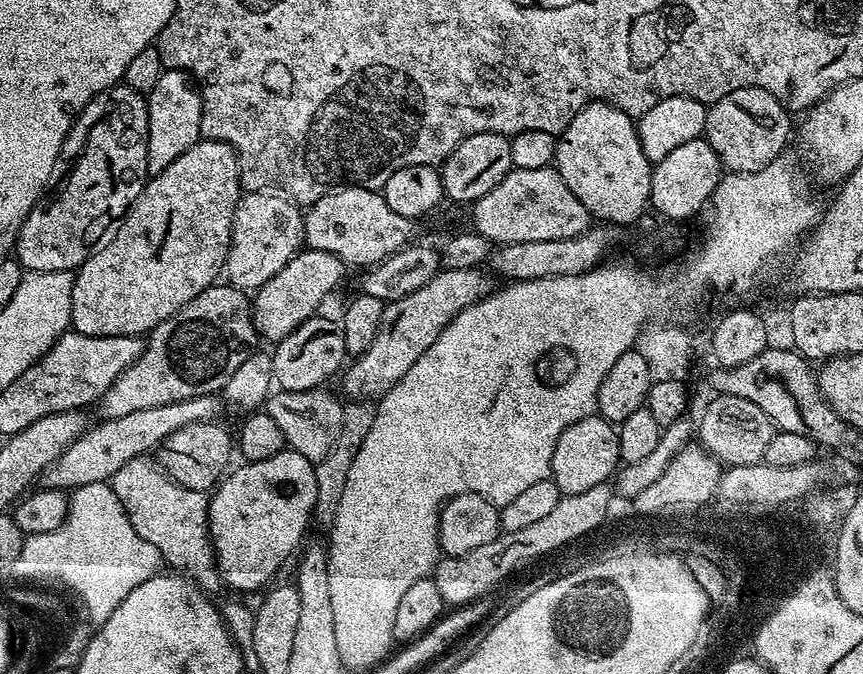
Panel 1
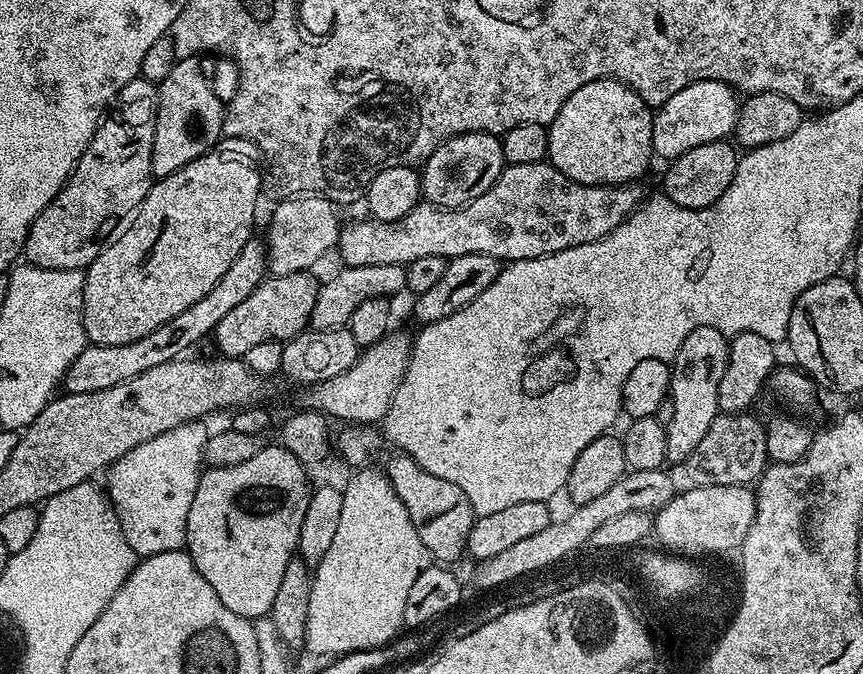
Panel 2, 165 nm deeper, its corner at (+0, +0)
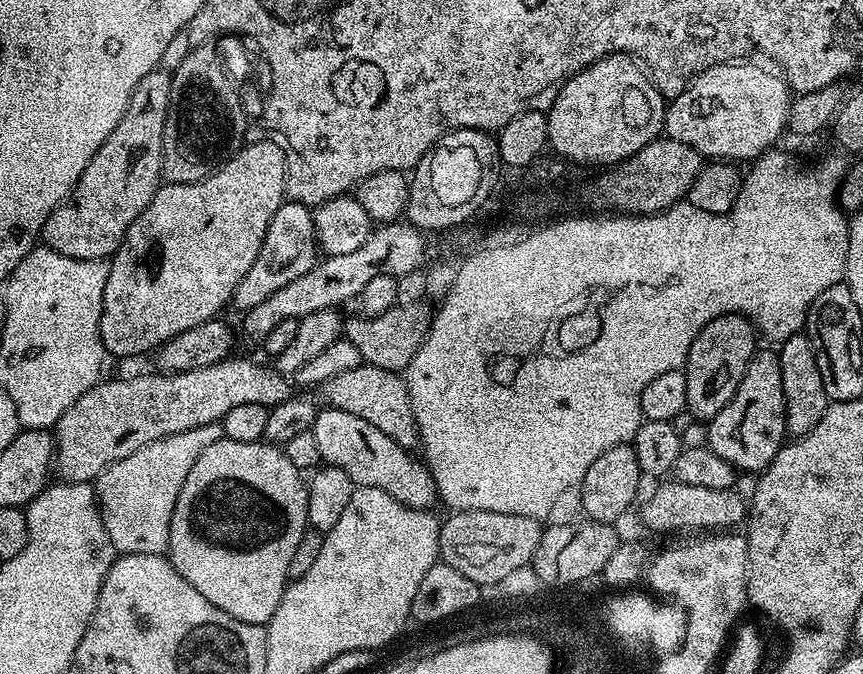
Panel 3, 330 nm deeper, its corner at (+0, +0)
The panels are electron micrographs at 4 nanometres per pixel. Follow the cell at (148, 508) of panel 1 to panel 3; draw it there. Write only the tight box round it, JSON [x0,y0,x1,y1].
[94,424,222,555]

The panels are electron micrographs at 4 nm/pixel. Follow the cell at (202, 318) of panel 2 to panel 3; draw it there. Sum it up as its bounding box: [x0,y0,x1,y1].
[231,202,318,314]

